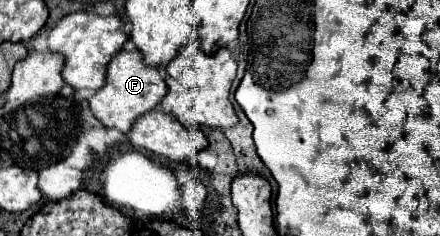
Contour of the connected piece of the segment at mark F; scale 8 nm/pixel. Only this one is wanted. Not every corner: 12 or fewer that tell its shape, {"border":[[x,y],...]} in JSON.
{"border":[[120,50],[90,108],[126,134],[168,88],[140,50]]}

